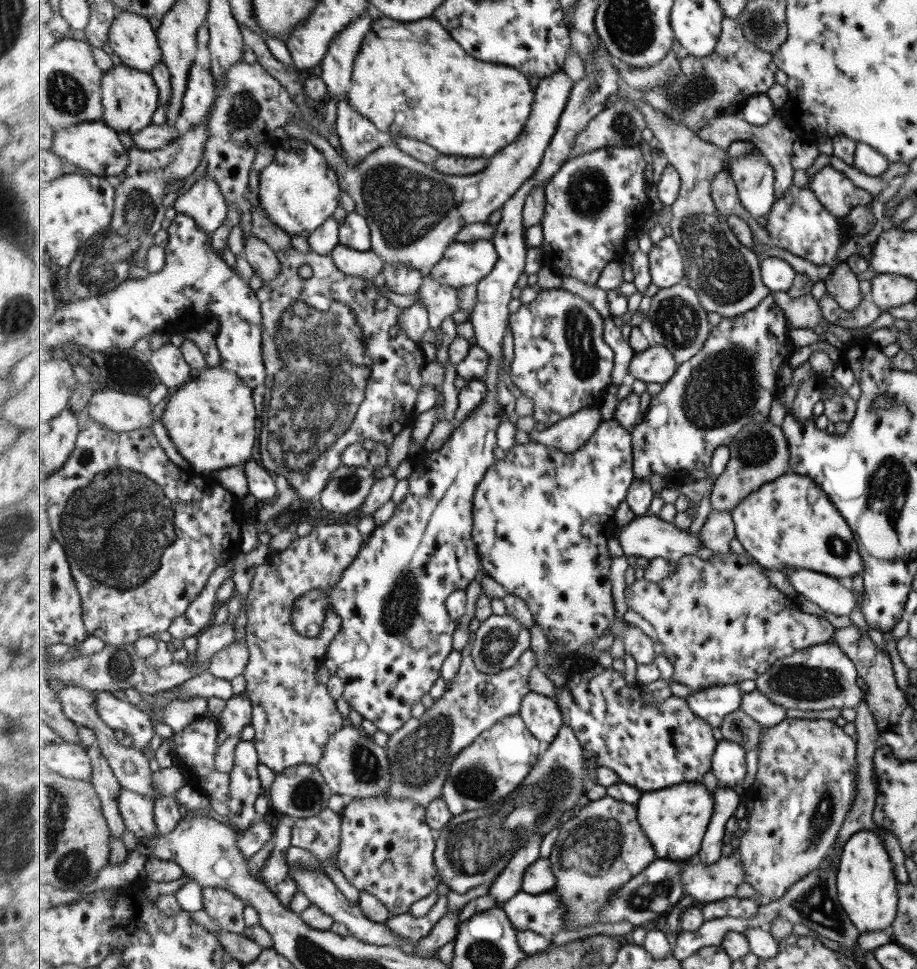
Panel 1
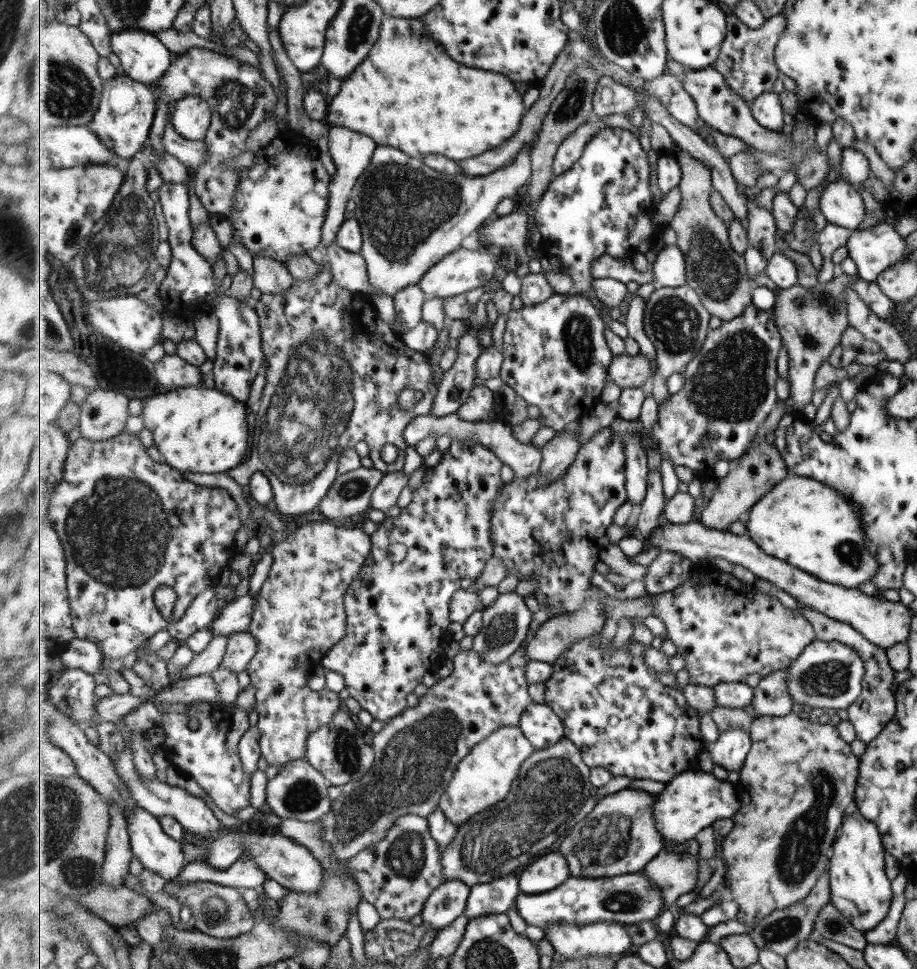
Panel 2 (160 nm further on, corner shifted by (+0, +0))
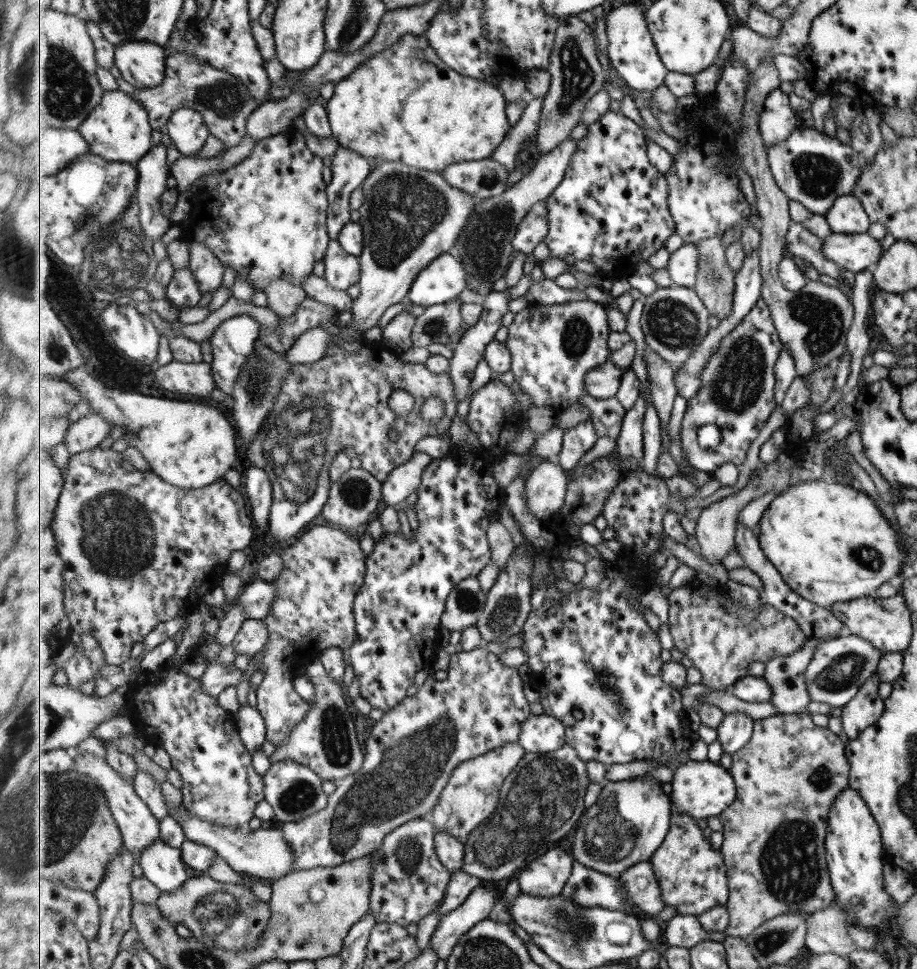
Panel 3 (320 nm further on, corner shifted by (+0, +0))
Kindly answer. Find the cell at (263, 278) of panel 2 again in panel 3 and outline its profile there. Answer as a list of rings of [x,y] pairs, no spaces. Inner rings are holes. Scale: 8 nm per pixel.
[[[275,279],[265,287],[267,307],[279,317],[293,317],[307,299],[306,291],[285,279]]]

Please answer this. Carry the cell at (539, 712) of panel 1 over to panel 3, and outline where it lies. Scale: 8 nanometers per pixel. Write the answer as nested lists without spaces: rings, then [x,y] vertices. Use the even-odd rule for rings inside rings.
[[[532,714],[520,734],[527,753],[556,753],[568,742],[564,722],[549,714]]]

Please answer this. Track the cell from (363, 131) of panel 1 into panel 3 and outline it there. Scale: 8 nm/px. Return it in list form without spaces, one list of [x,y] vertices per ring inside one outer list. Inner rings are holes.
[[[342,144],[332,159],[332,180],[328,187],[328,231],[338,240],[343,227],[351,222],[350,198],[372,173],[369,160]]]

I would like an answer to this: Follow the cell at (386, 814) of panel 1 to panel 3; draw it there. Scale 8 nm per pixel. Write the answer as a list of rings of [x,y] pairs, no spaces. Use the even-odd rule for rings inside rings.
[[[430,817],[415,819],[397,828],[384,839],[381,849],[372,857],[374,873],[370,908],[377,913],[379,923],[418,926],[445,899],[445,891],[453,874],[437,854],[436,828]]]

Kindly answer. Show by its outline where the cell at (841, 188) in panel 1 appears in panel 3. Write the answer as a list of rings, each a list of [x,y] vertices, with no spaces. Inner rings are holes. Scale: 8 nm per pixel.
[[[844,194],[835,198],[823,217],[831,233],[844,235],[866,232],[871,223],[862,209],[860,199],[853,194]]]

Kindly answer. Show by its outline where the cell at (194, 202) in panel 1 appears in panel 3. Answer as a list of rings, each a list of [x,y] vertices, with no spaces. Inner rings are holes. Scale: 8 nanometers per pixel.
[[[200,242],[189,244],[189,265],[197,283],[201,284],[201,293],[212,296],[223,284],[225,266],[219,256],[215,256],[210,248]]]

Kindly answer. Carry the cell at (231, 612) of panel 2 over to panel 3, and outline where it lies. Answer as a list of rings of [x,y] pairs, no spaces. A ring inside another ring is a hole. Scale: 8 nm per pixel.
[[[253,580],[238,598],[245,609],[246,620],[264,620],[272,609],[277,593],[278,586],[273,581]]]

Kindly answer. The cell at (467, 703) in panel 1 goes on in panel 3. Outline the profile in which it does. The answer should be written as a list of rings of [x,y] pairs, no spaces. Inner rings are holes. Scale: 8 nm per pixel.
[[[482,645],[474,648],[471,652],[460,651],[458,653],[451,652],[448,676],[444,681],[436,680],[435,677],[429,676],[425,682],[419,687],[419,691],[415,695],[405,697],[405,700],[397,706],[389,709],[384,713],[380,721],[377,721],[370,737],[366,743],[365,764],[357,774],[351,774],[349,777],[343,777],[336,782],[336,792],[329,795],[329,804],[319,812],[312,814],[307,819],[298,822],[287,822],[282,826],[285,839],[290,844],[294,852],[294,868],[297,871],[309,870],[318,866],[339,866],[351,861],[357,861],[360,858],[367,857],[384,844],[384,839],[393,833],[397,828],[405,825],[407,822],[415,819],[430,817],[433,809],[440,802],[441,794],[444,793],[448,786],[453,772],[463,763],[473,758],[481,757],[481,755],[491,752],[503,746],[506,742],[520,742],[520,734],[524,722],[532,715],[532,708],[524,691],[523,678],[519,676],[519,672],[515,666],[504,666],[504,662],[494,652],[485,649]]]

